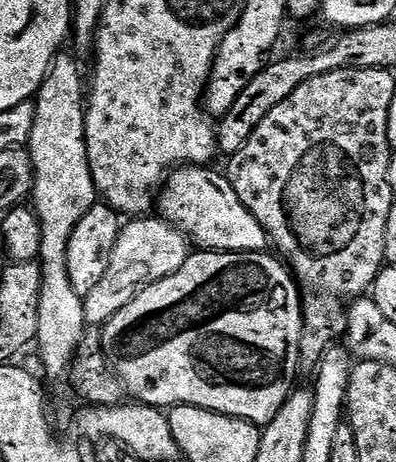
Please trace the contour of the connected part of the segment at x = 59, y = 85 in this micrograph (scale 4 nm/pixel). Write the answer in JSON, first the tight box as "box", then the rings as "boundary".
{"box":[25,51,97,378],"boundary":[[[67,51],[55,54],[51,70],[45,75],[33,100],[33,131],[25,148],[31,154],[35,172],[35,186],[31,189],[29,201],[41,223],[41,249],[37,262],[41,271],[37,346],[44,371],[51,377],[66,378],[88,328],[83,298],[73,291],[73,283],[69,283],[69,235],[73,235],[73,227],[85,219],[85,211],[97,204],[85,139],[85,73],[79,70],[78,63]]]}

